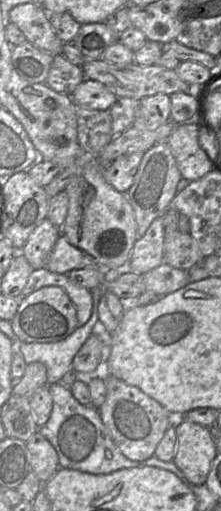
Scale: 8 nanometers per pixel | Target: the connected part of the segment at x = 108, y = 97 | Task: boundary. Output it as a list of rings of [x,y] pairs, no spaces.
[[[85,78],[70,95],[77,107],[109,110],[117,96],[100,82]]]

